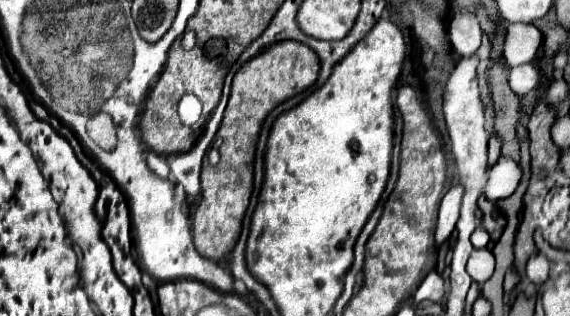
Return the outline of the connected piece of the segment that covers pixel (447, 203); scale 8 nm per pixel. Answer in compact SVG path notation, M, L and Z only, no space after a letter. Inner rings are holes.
M454 185L442 197L440 215L438 215L438 229L436 229L436 243L438 245L442 245L442 241L446 241L450 237L450 233L454 231L454 227L456 227L456 221L458 221L458 215L460 215L462 195L464 195L464 187Z

